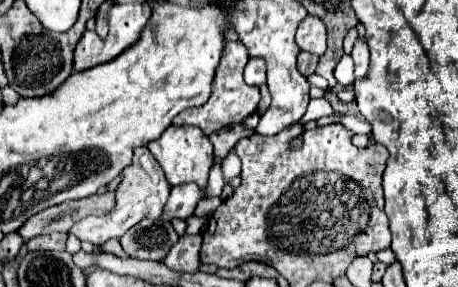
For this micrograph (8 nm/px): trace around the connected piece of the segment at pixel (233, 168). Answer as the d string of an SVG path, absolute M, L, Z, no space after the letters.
M234 149L222 159L222 171L224 171L224 179L226 181L230 181L232 177L240 175L240 159L238 159Z

